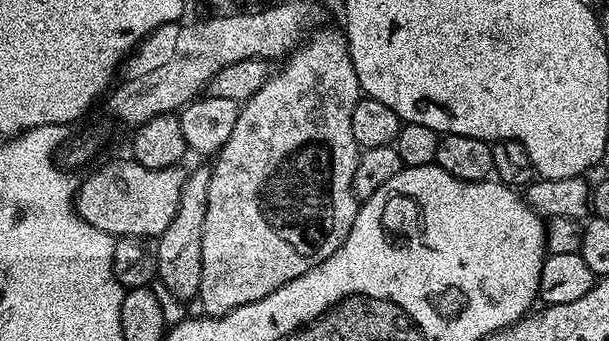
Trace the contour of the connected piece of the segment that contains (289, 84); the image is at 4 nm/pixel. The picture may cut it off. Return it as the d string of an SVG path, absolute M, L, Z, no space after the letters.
M322 28L311 31L293 52L285 57L282 69L271 74L268 82L252 94L239 107L236 126L232 129L232 138L224 142L224 146L213 157L210 168L210 181L208 182L208 214L204 214L204 238L202 239L202 273L200 274L200 290L196 297L197 303L202 303L201 311L208 316L227 316L232 310L240 306L248 306L248 302L256 302L300 278L300 274L308 274L324 258L336 254L348 238L348 230L352 230L352 222L356 222L356 214L360 201L354 196L352 190L352 174L356 174L356 162L360 151L356 138L352 138L352 110L356 110L360 99L360 89L356 70L352 66L350 51L346 45L345 31L334 28Z

